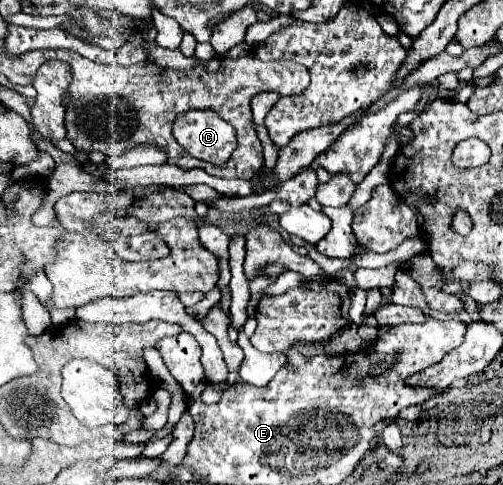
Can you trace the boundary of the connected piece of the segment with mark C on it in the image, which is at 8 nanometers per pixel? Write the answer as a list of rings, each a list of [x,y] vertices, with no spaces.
[[[186,111],[174,121],[174,139],[202,161],[222,165],[236,145],[232,125],[226,125],[214,111]]]

